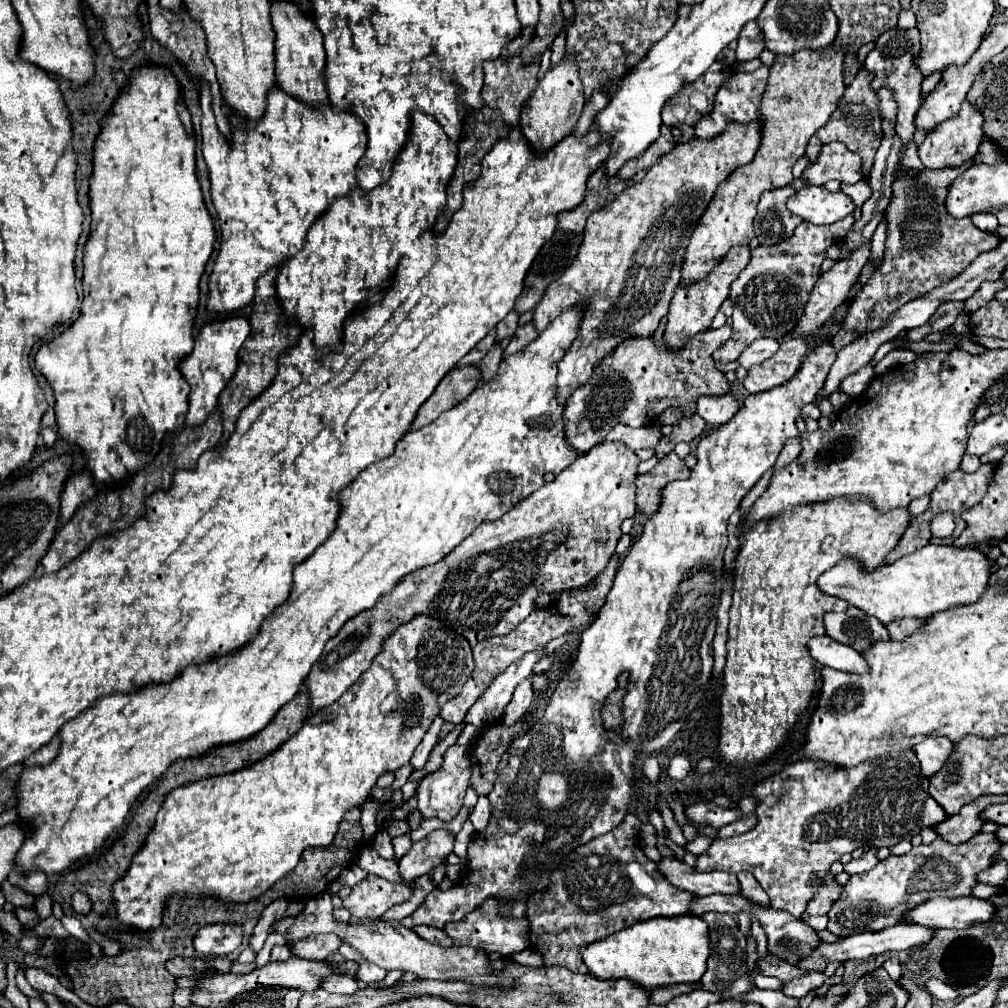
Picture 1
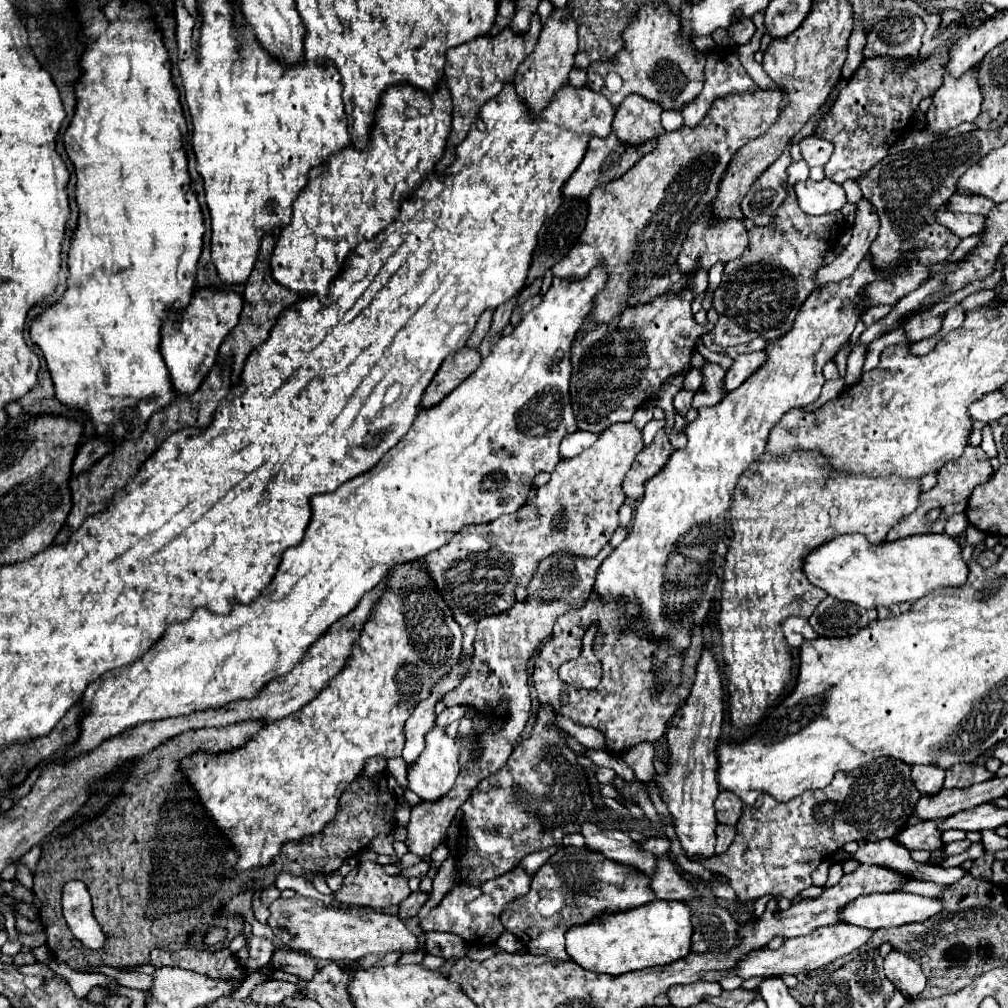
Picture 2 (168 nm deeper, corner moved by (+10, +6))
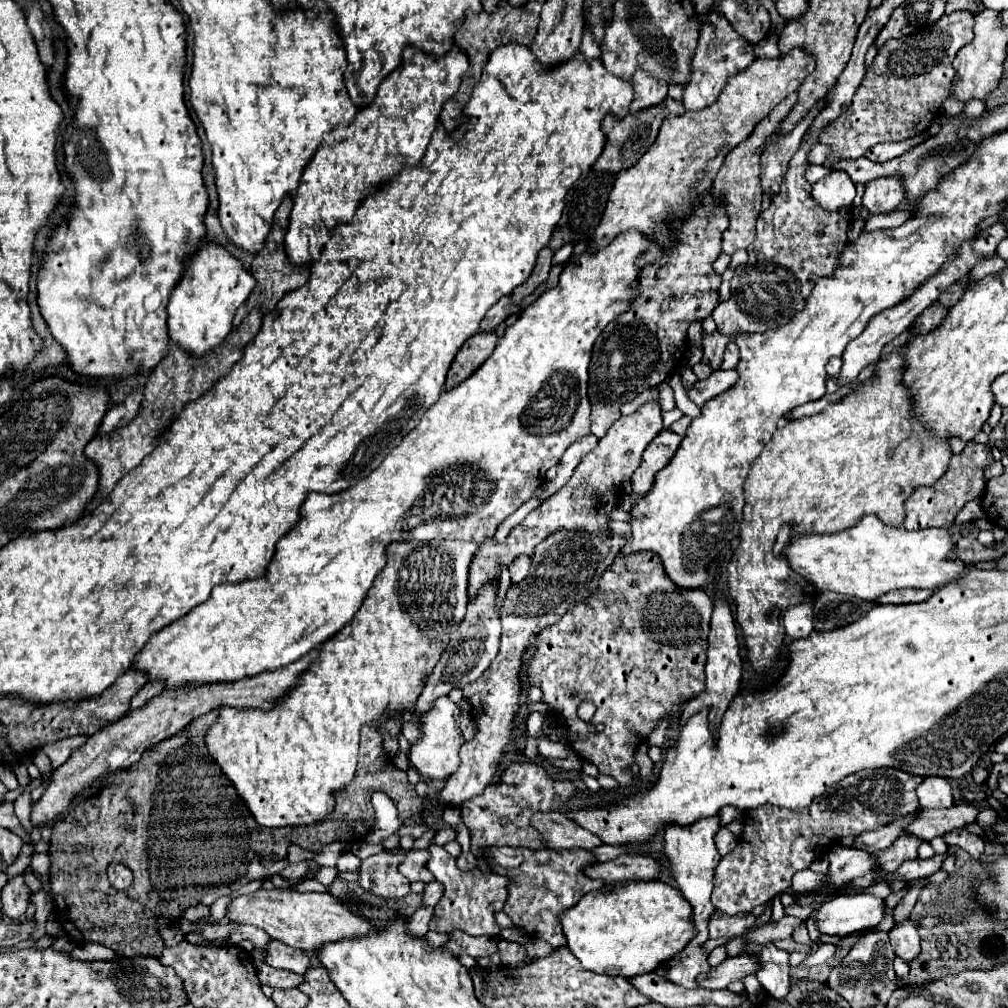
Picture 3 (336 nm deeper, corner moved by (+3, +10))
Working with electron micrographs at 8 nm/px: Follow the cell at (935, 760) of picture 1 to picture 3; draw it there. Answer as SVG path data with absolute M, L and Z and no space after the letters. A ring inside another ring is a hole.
M925 777L917 787L919 805L923 809L951 807L953 805L953 787L945 777Z

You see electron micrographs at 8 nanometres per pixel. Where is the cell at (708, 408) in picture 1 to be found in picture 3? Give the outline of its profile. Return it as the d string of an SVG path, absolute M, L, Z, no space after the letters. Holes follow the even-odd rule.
M703 333L703 355L707 357L709 365L713 371L721 369L721 363L723 363L723 351L725 351L725 345L729 343L729 339L721 333L713 333L713 335L707 335Z

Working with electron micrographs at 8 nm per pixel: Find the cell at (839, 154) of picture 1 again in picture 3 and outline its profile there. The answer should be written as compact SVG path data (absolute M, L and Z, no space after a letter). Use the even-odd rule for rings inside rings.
M815 145L813 153L809 153L809 163L821 165L829 155L831 155L831 147L829 145Z

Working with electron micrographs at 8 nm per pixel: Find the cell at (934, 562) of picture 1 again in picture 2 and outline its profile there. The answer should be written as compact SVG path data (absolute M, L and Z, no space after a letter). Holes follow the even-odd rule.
M850 533L824 543L802 563L804 575L812 585L824 589L838 601L856 603L862 607L890 607L894 603L914 603L940 587L964 585L968 565L962 561L960 545L946 533L910 535L898 541L870 545L860 533Z

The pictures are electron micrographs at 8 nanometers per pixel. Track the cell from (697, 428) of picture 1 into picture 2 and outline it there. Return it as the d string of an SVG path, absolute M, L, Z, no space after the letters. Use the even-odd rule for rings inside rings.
M678 391L678 395L674 397L676 411L682 413L682 415L686 415L690 411L690 407L692 407L692 397L694 397L692 391Z

